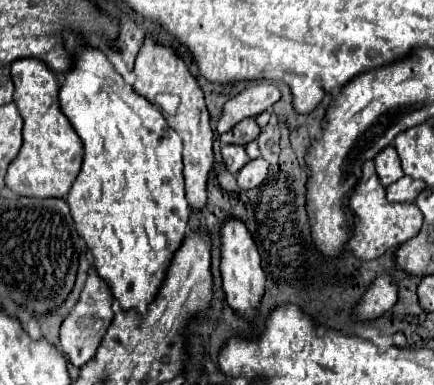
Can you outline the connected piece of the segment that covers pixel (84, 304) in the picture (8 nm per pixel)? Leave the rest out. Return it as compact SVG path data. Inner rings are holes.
M88 269L88 281L86 287L80 293L78 303L72 307L72 311L68 313L68 317L64 319L64 323L60 325L60 345L64 349L64 355L68 357L68 361L74 367L82 367L88 359L94 357L100 339L104 337L108 325L114 319L114 311L112 311L112 295L108 285L96 275L94 269Z

